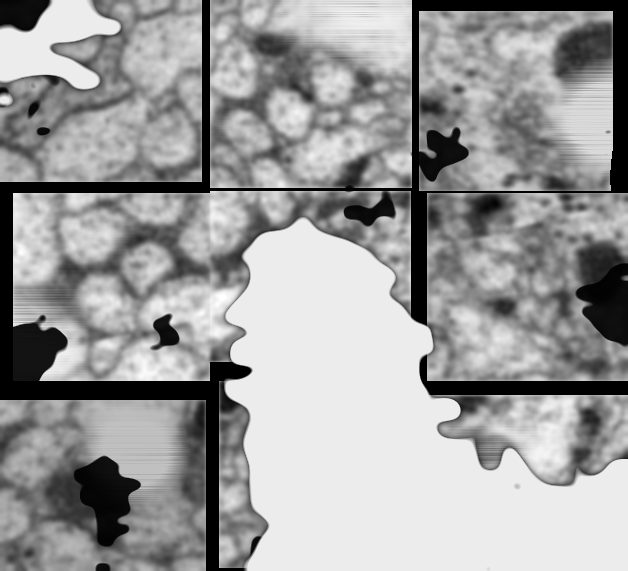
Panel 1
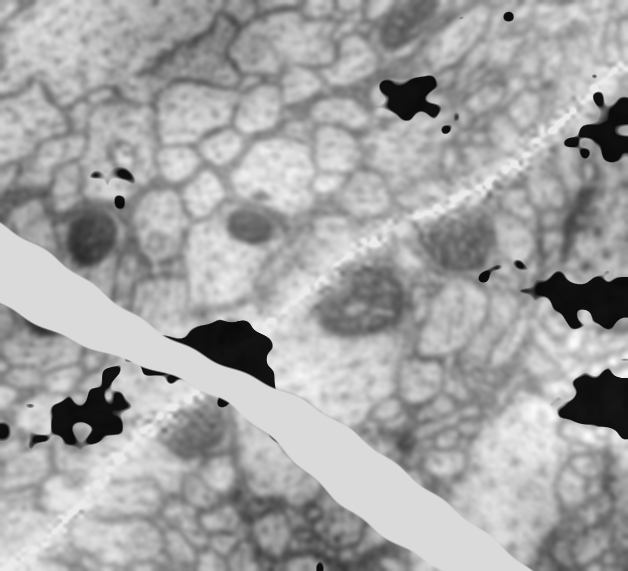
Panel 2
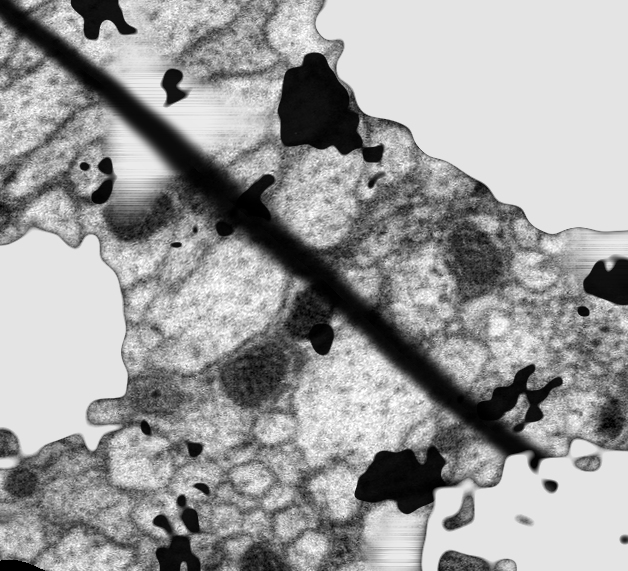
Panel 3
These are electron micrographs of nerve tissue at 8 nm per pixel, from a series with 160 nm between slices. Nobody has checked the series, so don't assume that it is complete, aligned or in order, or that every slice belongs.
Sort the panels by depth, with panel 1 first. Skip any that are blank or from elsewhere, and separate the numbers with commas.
1, 3, 2

